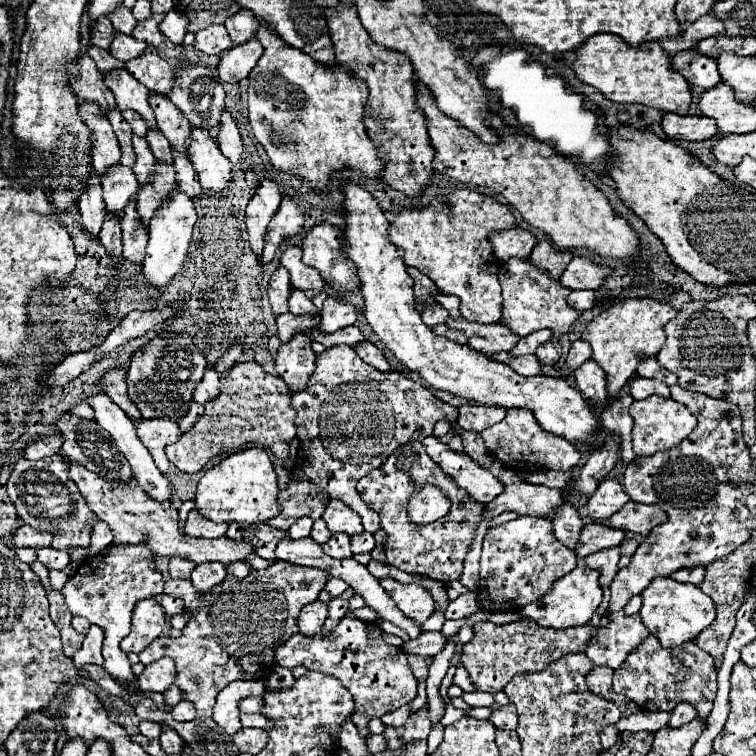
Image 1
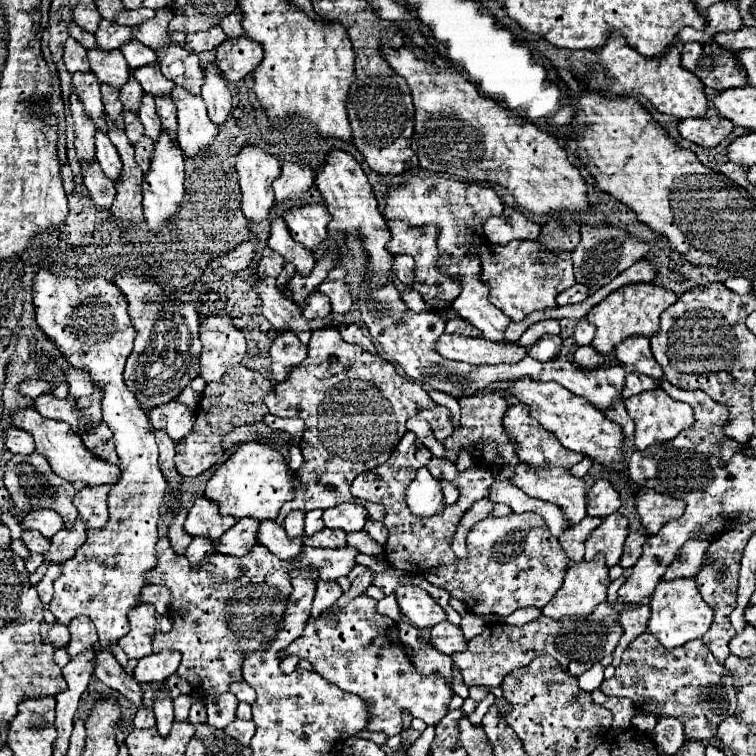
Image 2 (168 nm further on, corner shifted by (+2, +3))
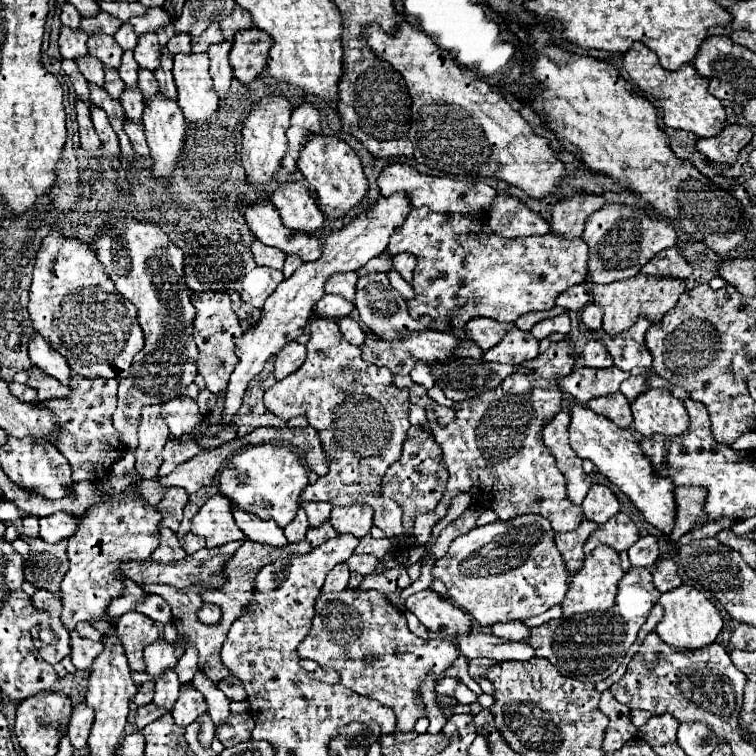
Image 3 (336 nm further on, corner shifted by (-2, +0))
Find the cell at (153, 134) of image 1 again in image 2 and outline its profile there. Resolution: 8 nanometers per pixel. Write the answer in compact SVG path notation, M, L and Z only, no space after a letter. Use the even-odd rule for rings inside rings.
M147 94L143 96L143 104L139 108L139 118L145 126L145 134L151 138L151 140L157 140L159 132L161 132L161 122L159 122L159 116L155 112L155 100L151 100Z

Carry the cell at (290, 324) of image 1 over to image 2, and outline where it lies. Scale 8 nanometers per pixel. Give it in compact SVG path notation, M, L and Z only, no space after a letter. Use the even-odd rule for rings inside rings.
M315 292L307 298L305 306L301 308L301 314L303 318L307 320L315 320L315 318L325 318L331 314L331 304L329 304L329 298L323 296L321 292Z

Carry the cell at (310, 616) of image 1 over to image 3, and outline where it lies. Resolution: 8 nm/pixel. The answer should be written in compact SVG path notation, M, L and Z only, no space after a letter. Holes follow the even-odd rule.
M339 563L339 565L335 565L331 571L329 571L329 575L327 575L327 579L325 579L325 583L323 583L323 593L335 593L335 591L343 591L343 587L347 587L347 581L349 581L349 569L347 569L347 565L345 563Z

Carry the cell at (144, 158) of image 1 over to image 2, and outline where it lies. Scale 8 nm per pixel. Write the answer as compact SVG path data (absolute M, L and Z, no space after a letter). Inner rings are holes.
M123 110L123 118L125 118L125 134L129 138L129 142L139 142L139 138L143 138L143 124L139 120L137 114Z

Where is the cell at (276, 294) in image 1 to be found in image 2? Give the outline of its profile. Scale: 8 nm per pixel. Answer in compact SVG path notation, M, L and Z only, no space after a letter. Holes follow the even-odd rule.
M265 248L265 250L263 250L261 264L259 264L259 268L257 268L259 280L263 280L263 278L277 278L277 276L281 274L281 270L283 270L283 264L285 264L285 262L283 262L281 254L275 254L275 250Z

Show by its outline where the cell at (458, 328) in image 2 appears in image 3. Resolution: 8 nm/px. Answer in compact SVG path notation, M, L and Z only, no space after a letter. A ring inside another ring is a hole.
M473 319L465 325L465 333L483 349L491 349L495 347L495 343L499 343L507 331L513 327L513 323L497 323L493 319Z

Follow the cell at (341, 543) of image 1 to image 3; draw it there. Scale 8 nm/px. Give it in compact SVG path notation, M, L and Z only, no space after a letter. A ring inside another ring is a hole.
M327 521L327 523L319 525L319 527L309 527L309 531L307 531L307 541L309 541L313 547L319 547L321 543L325 543L327 539L331 539L331 537L335 537L335 535L337 535L337 531L335 531L333 525Z

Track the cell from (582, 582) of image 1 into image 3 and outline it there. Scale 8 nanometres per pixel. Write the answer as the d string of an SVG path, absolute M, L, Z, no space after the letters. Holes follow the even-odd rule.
M599 545L599 549L593 549L593 553L589 553L585 557L583 567L573 575L571 583L569 583L569 591L561 603L563 615L573 615L573 613L587 613L587 611L605 611L613 605L615 595L617 595L617 583L623 577L623 569L619 565L619 555L615 553L615 549L607 547L607 545Z

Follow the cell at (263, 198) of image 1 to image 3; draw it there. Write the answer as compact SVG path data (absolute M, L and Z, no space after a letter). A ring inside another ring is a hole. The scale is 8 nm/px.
M267 95L263 97L247 115L243 125L243 151L241 161L247 173L247 181L253 185L269 185L273 181L273 173L279 169L281 159L287 151L287 137L285 131L289 127L291 105L281 95Z

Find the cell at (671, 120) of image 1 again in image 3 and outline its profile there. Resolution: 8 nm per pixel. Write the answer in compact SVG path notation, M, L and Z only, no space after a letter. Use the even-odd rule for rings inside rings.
M727 125L717 137L711 139L699 139L697 141L697 151L701 151L709 161L719 161L719 163L735 163L741 149L751 143L753 131L743 127L743 125Z

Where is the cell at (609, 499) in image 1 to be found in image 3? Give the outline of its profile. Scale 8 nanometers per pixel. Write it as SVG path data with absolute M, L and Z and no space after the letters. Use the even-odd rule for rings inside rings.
M593 485L581 507L585 517L595 523L607 523L613 515L619 513L619 501L607 485Z

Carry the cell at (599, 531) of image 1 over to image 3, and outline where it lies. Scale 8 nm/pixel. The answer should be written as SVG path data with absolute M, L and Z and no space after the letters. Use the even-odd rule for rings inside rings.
M583 519L583 523L579 523L579 529L569 531L569 533L557 533L555 535L555 545L565 561L565 567L569 573L577 573L579 567L583 565L585 553L583 553L583 545L587 541L587 537L597 529L599 525L593 521Z

